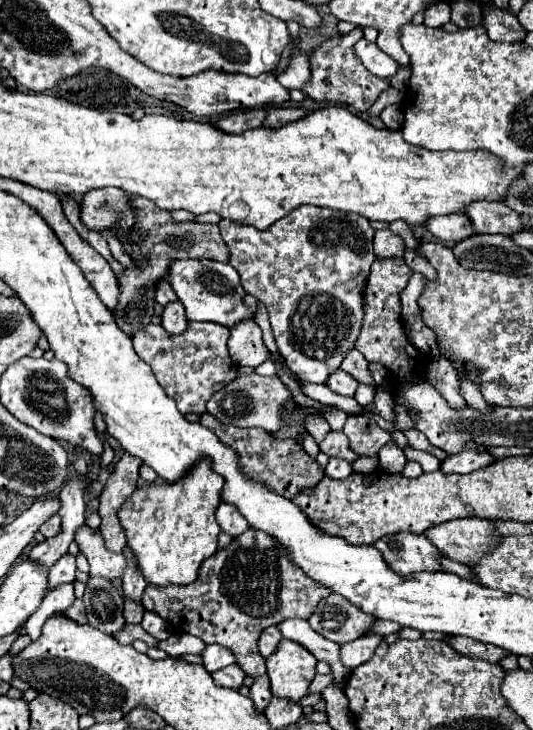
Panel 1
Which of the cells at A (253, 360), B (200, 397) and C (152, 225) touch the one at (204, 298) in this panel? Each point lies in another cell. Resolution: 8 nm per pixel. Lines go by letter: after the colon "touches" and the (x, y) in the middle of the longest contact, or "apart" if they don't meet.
A: touches (240, 321)
B: touches (210, 321)
C: touches (194, 258)

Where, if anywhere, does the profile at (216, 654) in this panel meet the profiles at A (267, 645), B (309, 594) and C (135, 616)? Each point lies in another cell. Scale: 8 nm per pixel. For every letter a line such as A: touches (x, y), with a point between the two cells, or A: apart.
A: apart
B: touches (227, 649)
C: apart

